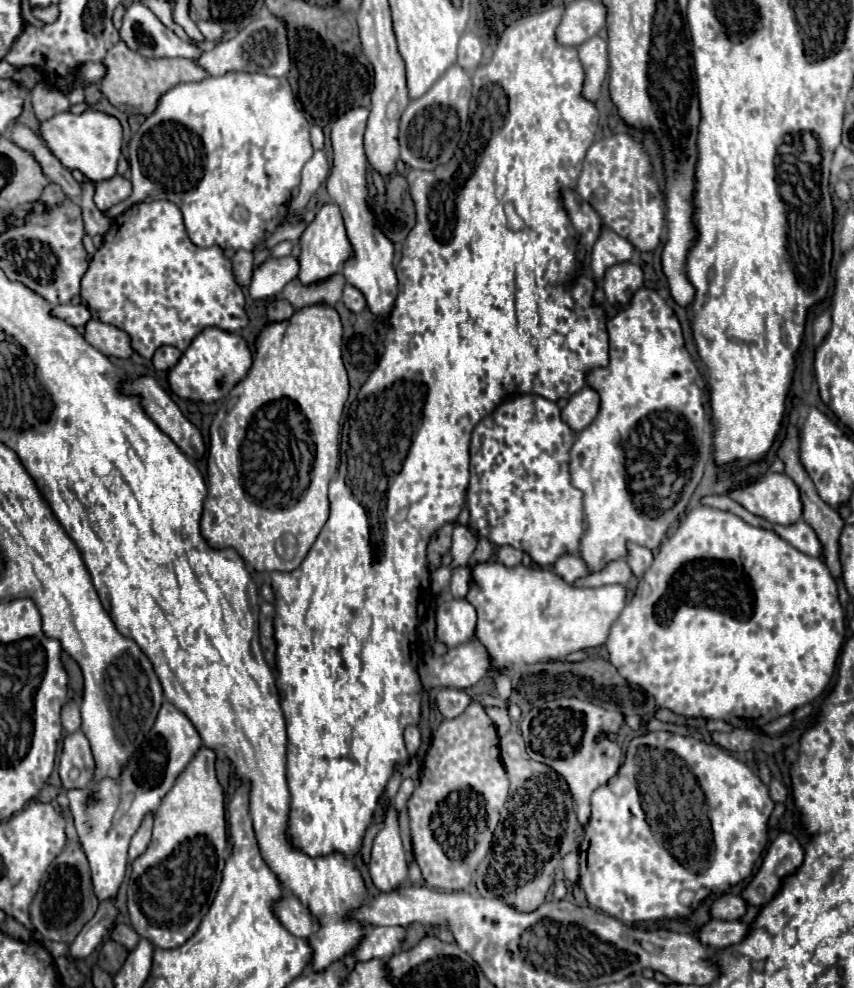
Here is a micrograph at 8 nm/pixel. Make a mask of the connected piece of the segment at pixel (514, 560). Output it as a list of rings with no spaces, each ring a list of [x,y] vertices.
[[[504,545],[504,547],[498,549],[498,561],[506,567],[516,567],[522,561],[522,551],[516,551],[514,547]]]

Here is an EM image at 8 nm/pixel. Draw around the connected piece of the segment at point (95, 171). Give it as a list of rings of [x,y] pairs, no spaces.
[[[88,109],[82,115],[58,113],[40,123],[40,137],[66,169],[80,171],[92,183],[102,183],[116,177],[118,159],[122,153],[122,127],[116,117],[94,109]]]

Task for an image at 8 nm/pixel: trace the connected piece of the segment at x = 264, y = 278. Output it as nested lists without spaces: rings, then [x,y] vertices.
[[[292,255],[282,259],[266,259],[264,265],[260,265],[252,275],[250,297],[252,299],[276,297],[286,283],[298,277],[298,271],[300,263]]]

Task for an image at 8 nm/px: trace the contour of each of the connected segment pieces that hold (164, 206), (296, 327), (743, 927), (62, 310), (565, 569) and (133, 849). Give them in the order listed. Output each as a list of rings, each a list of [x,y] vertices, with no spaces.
[[[166,199],[136,203],[112,221],[110,231],[104,235],[102,247],[96,251],[86,275],[82,277],[80,295],[88,307],[98,313],[100,321],[126,331],[132,339],[134,351],[146,359],[152,359],[154,351],[162,345],[172,345],[186,351],[192,339],[206,327],[220,327],[236,333],[248,325],[244,295],[234,281],[230,259],[224,257],[220,247],[196,247],[190,241],[188,231],[184,231],[182,211]]]
[[[314,305],[314,307],[306,307],[298,313],[294,313],[288,321],[282,321],[282,323],[268,323],[264,327],[264,331],[258,335],[258,341],[256,341],[256,357],[254,357],[254,363],[246,375],[246,379],[242,379],[242,383],[238,383],[230,393],[228,397],[224,399],[224,405],[220,407],[220,411],[216,413],[212,425],[210,425],[210,451],[208,451],[208,497],[204,501],[204,513],[202,513],[202,537],[208,541],[208,545],[212,549],[226,549],[226,547],[232,547],[238,551],[238,555],[254,569],[254,571],[294,571],[300,567],[300,563],[304,561],[306,553],[310,551],[312,543],[316,541],[320,529],[324,527],[326,519],[328,519],[328,511],[330,511],[330,503],[328,503],[328,483],[332,479],[332,475],[338,471],[338,437],[340,437],[340,417],[342,417],[342,411],[344,411],[344,403],[348,401],[348,375],[346,375],[346,369],[344,369],[344,363],[342,363],[342,355],[340,355],[340,347],[342,347],[342,323],[340,323],[340,317],[338,313],[332,309],[332,307],[324,307],[324,305]]]
[[[712,919],[708,925],[704,925],[700,929],[700,933],[696,935],[698,939],[702,939],[704,945],[708,945],[710,949],[724,949],[730,945],[740,943],[750,931],[748,923],[742,921],[722,921],[722,919]]]
[[[60,305],[52,309],[52,315],[64,319],[66,323],[70,323],[76,329],[84,329],[84,325],[90,321],[90,311],[86,305]]]
[[[572,553],[572,555],[562,555],[554,563],[554,573],[560,575],[566,583],[574,583],[578,577],[584,577],[588,569],[586,569],[586,563],[580,559],[580,555]]]
[[[146,815],[144,823],[140,825],[140,829],[136,831],[136,835],[130,841],[130,851],[128,851],[128,861],[130,863],[136,861],[146,851],[146,847],[150,843],[150,835],[152,835],[152,817]]]

